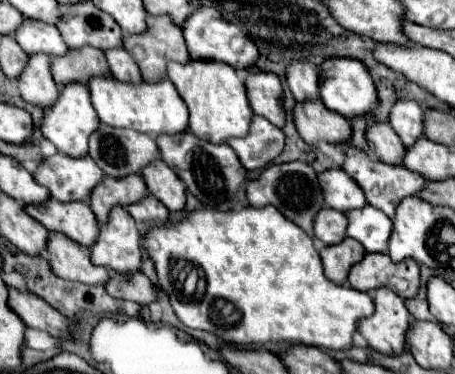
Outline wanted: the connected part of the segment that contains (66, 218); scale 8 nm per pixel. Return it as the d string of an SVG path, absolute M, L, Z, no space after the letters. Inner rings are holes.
M50 199L44 205L28 205L24 207L28 215L32 215L36 221L40 221L48 231L62 233L70 237L72 241L92 247L100 233L100 223L96 221L96 215L92 213L88 203L62 203L56 199Z

